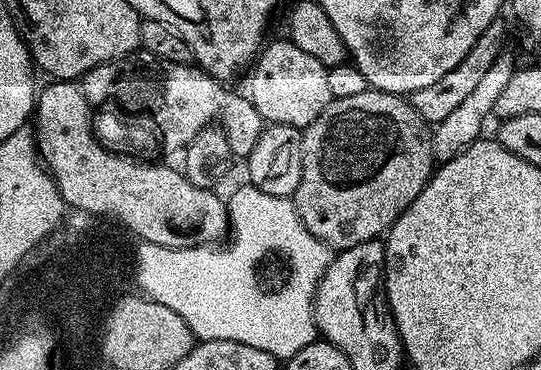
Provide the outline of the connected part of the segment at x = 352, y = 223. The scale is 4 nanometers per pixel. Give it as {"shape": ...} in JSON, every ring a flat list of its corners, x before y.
{"shape":[[369,90,365,94,357,94,354,98,332,100,331,103,325,106,325,110,321,110,321,114,317,114,317,118,313,118,313,122,308,128,302,129,302,133,301,182,295,191,293,203,301,222,309,230,309,234,313,234,322,244,327,245,332,250,352,248,361,242,369,242,382,237,387,229,394,224,395,219,411,205,413,198,417,198,417,194,421,194,421,190,431,179,431,173,437,164,433,142,431,141,433,135,432,125,427,124,425,118,421,118,421,114,417,114,417,110,413,110,410,99,395,96,391,92]]}

